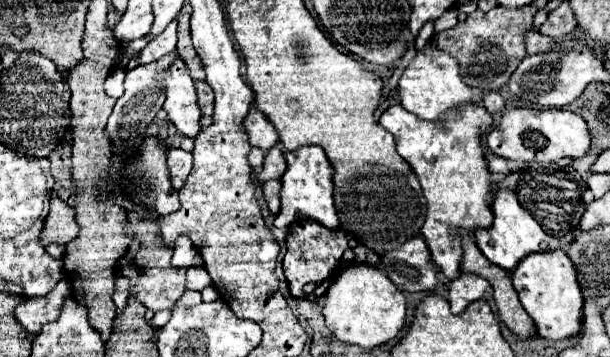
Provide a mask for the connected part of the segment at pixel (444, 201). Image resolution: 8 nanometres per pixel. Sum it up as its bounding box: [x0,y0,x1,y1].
[379,105,493,280]

